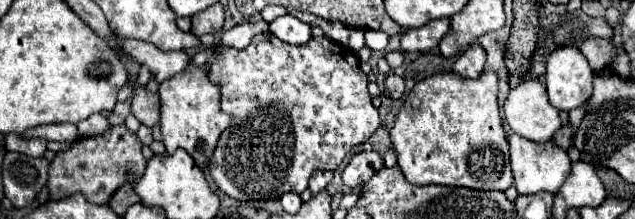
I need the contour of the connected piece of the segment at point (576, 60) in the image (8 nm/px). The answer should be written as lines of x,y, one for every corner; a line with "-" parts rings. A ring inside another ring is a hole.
566,46
550,54
544,82
550,104
558,110
570,112
590,100
594,72
578,48

